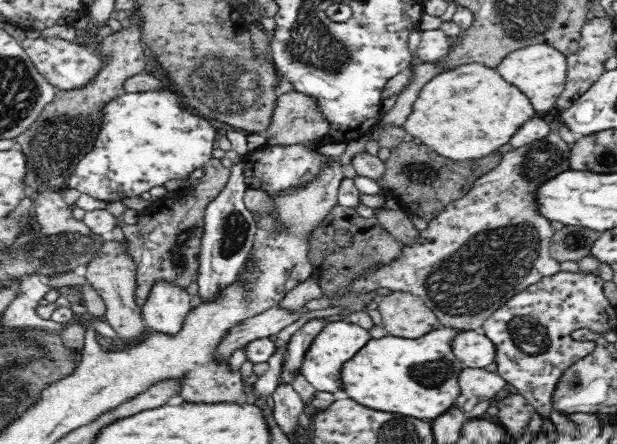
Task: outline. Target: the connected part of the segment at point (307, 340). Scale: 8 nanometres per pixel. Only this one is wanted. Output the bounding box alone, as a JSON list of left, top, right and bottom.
[280,317,327,383]

